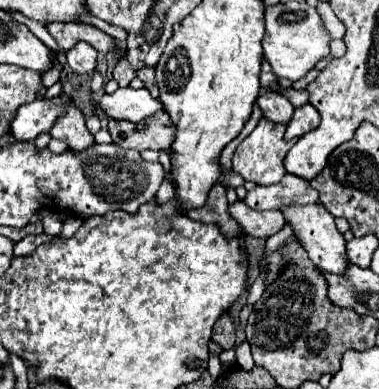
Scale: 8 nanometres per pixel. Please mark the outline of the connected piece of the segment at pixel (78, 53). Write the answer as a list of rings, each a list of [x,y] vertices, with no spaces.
[[[78,42],[76,46],[72,46],[66,52],[66,60],[68,60],[68,66],[78,74],[94,72],[94,68],[96,68],[96,50],[88,42]]]

